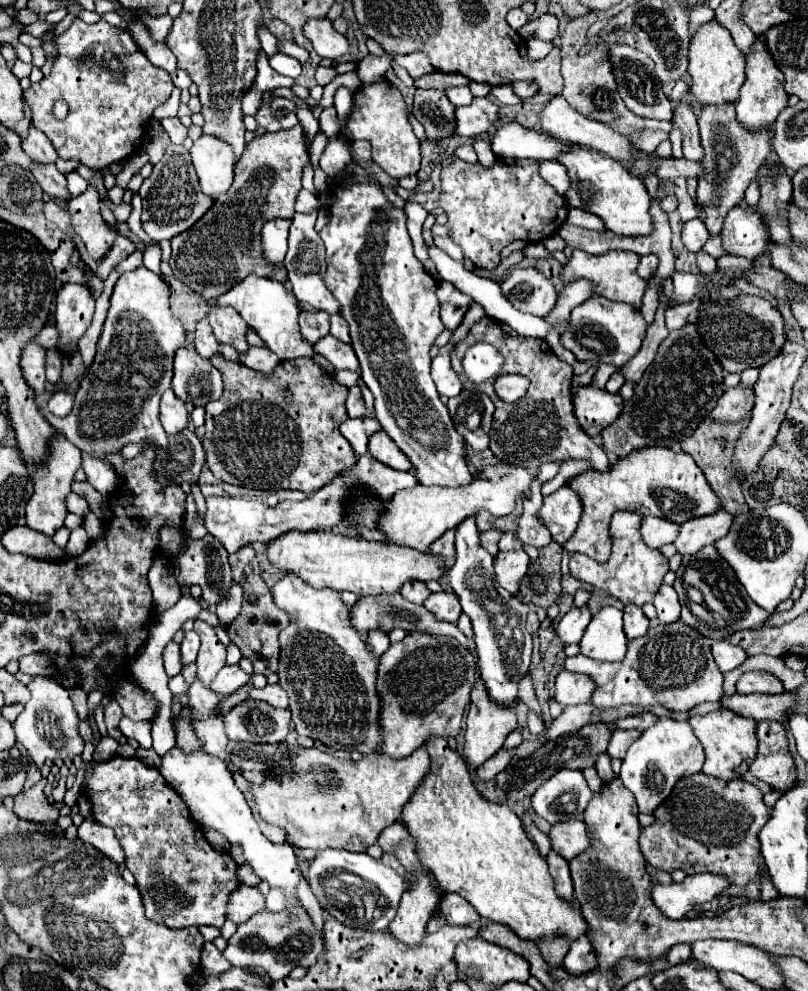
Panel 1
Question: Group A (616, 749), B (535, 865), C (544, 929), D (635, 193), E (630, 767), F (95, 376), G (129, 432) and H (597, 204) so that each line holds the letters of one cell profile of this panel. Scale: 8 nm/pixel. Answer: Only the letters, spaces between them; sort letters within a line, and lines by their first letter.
A
B C
D H
E
F G

